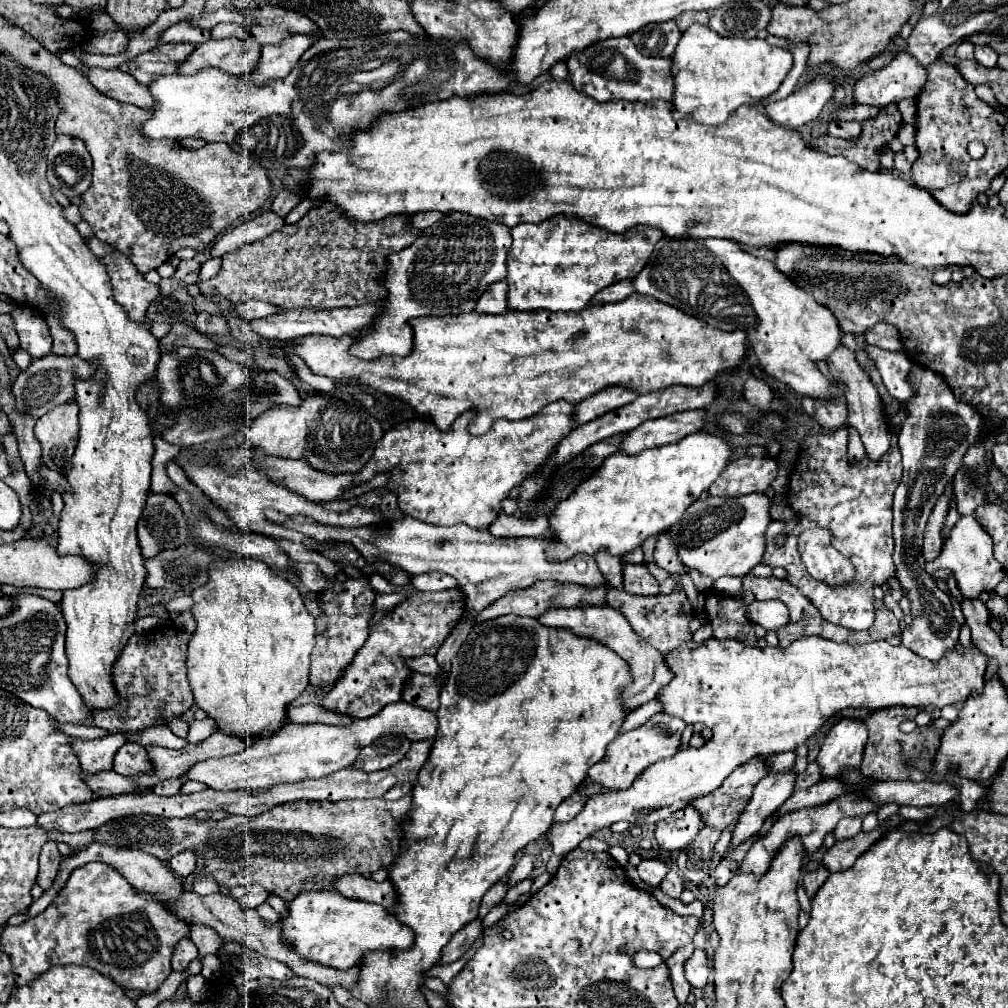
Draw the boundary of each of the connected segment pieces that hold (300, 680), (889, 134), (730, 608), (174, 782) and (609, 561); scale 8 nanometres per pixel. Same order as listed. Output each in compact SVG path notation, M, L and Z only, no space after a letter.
M226 559L226 561L216 561L216 565L210 571L210 579L204 587L192 591L192 599L194 599L194 607L190 609L198 627L188 643L188 655L186 655L186 667L188 667L188 679L190 679L190 687L192 687L192 695L194 695L194 703L206 711L206 715L210 719L216 721L216 729L226 733L226 735L236 735L242 737L248 745L254 745L258 739L266 739L272 737L274 733L278 733L286 723L288 723L288 715L286 715L286 705L290 705L308 685L308 669L310 669L310 651L316 643L316 633L314 633L314 617L306 611L304 603L302 603L302 595L300 591L288 583L284 577L272 573L268 569L266 563L262 561L252 561L252 559Z
M892 103L888 107L882 107L874 119L862 121L862 133L856 143L824 135L814 139L812 145L816 149L828 151L830 155L844 155L846 159L856 161L860 167L866 167L868 171L876 171L880 167L880 149L890 139L894 139L900 125L902 117L898 113L896 103Z
M710 595L706 613L710 623L714 625L714 635L718 639L736 639L738 641L738 627L744 619L744 605L740 601L720 597L720 595Z
M181 778L166 779L166 781L158 783L153 788L153 792L158 793L158 795L176 795L180 791L181 786Z
M602 551L600 555L596 555L596 563L598 563L600 573L604 575L604 579L606 579L606 583L610 587L616 587L616 589L622 587L624 577L622 577L622 563L620 563L620 559L604 555L604 551Z

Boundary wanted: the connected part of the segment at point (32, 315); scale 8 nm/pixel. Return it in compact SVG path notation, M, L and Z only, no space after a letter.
M16 307L10 311L10 315L14 319L20 347L28 351L32 359L40 359L52 351L52 337L42 315L28 307Z

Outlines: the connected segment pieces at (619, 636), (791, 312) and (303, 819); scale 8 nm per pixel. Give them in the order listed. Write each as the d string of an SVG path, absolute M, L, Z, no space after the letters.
M604 605L604 607L576 607L576 609L548 609L546 613L542 613L538 617L538 621L544 627L552 627L552 629L566 629L578 637L590 637L596 639L598 643L606 645L608 649L612 649L618 657L622 657L628 663L628 669L632 673L632 681L622 689L622 707L630 713L634 709L638 709L640 705L648 703L650 699L654 699L658 695L658 691L670 683L672 673L668 671L664 657L660 651L656 651L652 645L648 645L648 641L640 639L640 635L636 635L630 627L630 623L624 619L624 615L620 615L620 611L612 611L612 607Z
M662 237L650 263L632 285L636 293L678 307L684 313L692 313L692 317L702 317L712 327L746 331L764 371L794 391L818 399L844 393L842 383L830 383L816 367L816 361L828 359L842 339L834 313L818 305L788 275L782 275L772 261L742 251L736 241Z
M406 795L398 801L386 799L344 799L344 801L290 801L276 805L274 809L258 815L230 815L222 821L198 821L196 817L158 817L158 815L128 815L114 821L108 821L94 829L96 843L108 843L110 847L120 849L140 849L154 855L160 861L170 861L182 851L192 851L196 857L204 859L204 867L194 879L212 877L220 887L236 885L262 885L270 893L280 895L286 903L294 899L300 891L308 889L330 889L336 875L346 873L372 873L378 869L388 869L390 863L400 853L400 823L408 813L412 797Z

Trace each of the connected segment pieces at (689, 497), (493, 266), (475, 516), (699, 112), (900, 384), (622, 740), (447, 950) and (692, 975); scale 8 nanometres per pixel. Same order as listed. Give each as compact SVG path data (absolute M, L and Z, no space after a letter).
M692 433L678 443L646 449L636 455L626 455L620 451L610 455L586 481L580 483L574 493L570 493L568 499L562 499L554 513L548 517L552 533L552 545L546 547L548 561L560 563L578 553L596 555L600 549L606 549L610 555L616 557L634 551L646 537L658 535L678 523L692 501L696 501L724 471L724 467L730 463L730 455L732 447L724 439L708 433Z
M448 213L448 219L444 219L444 223L426 229L422 233L422 239L418 239L412 247L388 257L388 273L386 273L388 299L384 301L386 305L384 315L376 319L370 331L360 333L350 353L360 359L376 359L380 355L408 355L412 351L412 337L414 337L410 325L406 323L408 319L420 315L460 315L474 311L476 299L486 291L486 287L496 279L506 277L508 273L506 257L510 243L512 243L510 229L502 223L482 221L464 213Z
M560 401L550 403L540 411L540 415L522 419L522 421L506 421L498 419L492 423L490 431L482 437L474 437L468 433L468 417L474 413L468 411L456 419L456 427L442 433L436 425L432 425L428 419L416 419L416 421L402 421L376 443L376 451L364 471L354 475L354 481L350 487L356 487L364 481L370 481L378 473L388 475L386 489L396 495L398 507L404 515L424 519L432 525L454 525L454 523L466 523L476 529L486 529L500 513L502 499L508 497L508 493L518 487L528 475L536 473L544 461L548 461L554 447L564 439L574 427L572 427L572 411L574 407Z
M692 25L676 47L672 57L674 73L674 115L676 119L694 119L704 125L720 125L738 107L764 107L764 99L778 91L792 69L792 51L772 47L764 39L720 37L710 27Z
M868 343L864 345L864 351L874 359L888 393L902 403L908 401L910 395L914 393L914 389L906 381L906 375L912 369L912 361L908 359L908 355L904 355L904 351L898 351L898 353L884 351Z
M664 713L654 715L654 719L644 723L642 727L638 727L634 731L628 731L624 735L618 735L608 745L606 757L588 771L588 777L592 781L600 783L602 787L608 787L608 789L628 789L634 783L634 779L646 767L650 767L658 759L672 757L672 755L678 753L678 749L680 749L680 735L682 735L684 727L686 727L686 723L682 719L676 719L676 717L670 717L670 715L664 715Z
M474 919L472 923L464 925L464 927L452 937L452 941L444 947L444 951L442 951L442 963L458 961L458 959L470 949L470 945L482 935L482 929L484 929L482 919Z
M694 949L690 959L684 963L684 975L692 987L704 987L710 977L710 963L704 949Z

